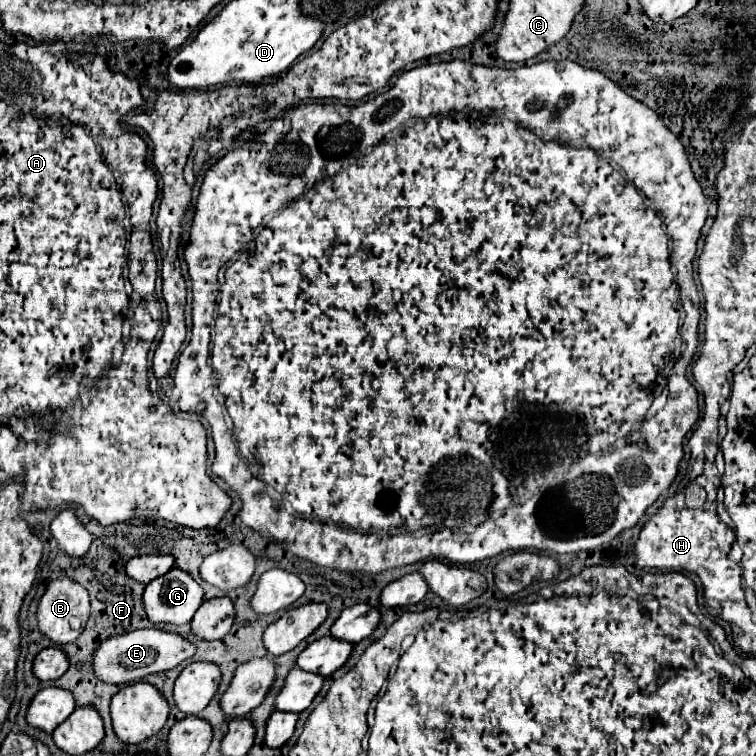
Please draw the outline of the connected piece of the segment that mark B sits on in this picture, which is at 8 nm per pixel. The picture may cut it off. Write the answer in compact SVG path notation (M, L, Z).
M56 579L50 581L46 585L44 595L40 597L38 609L36 609L36 619L38 619L38 631L52 641L54 645L66 645L66 643L74 643L78 639L78 635L82 633L86 619L90 613L90 599L88 599L88 591L80 585L74 583L70 579Z

